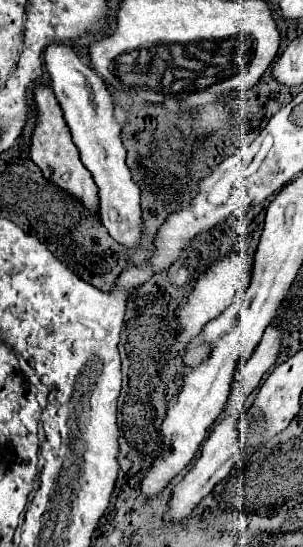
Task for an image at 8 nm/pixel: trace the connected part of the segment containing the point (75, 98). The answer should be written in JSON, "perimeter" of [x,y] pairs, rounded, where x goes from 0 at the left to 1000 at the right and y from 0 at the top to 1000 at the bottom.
{"perimeter":[[[168,80],[149,91],[149,124],[168,139],[168,157],[208,201],[208,216],[234,238],[241,260],[267,278],[267,296],[307,318],[307,329],[327,344],[327,366],[340,362],[333,380],[333,406],[366,428],[413,453],[459,450],[472,439],[472,402],[465,402],[465,377],[459,377],[459,344],[432,325],[432,311],[413,300],[413,267],[399,263],[399,234],[373,219],[373,186],[347,150],[281,121],[248,91],[221,80]]]}

